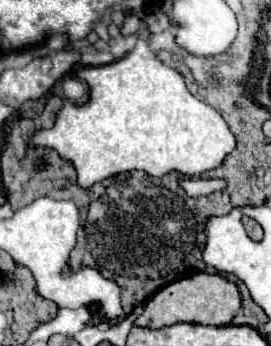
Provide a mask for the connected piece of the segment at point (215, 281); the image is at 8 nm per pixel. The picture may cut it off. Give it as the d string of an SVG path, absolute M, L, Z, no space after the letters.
M195 272L187 278L181 278L163 290L159 290L145 306L143 314L137 318L137 326L141 328L163 328L177 322L191 324L209 324L209 326L227 326L235 318L241 308L241 294L235 282L217 276Z

